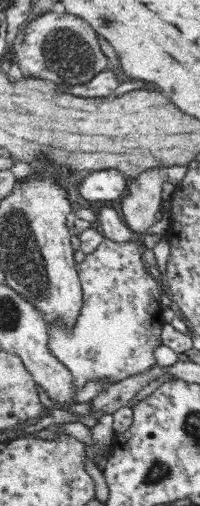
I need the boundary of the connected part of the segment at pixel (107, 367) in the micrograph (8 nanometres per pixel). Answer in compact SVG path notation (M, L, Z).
M104 237L102 242L94 248L90 254L86 254L82 262L76 264L76 271L78 271L78 277L82 287L82 306L78 308L78 316L74 320L74 324L67 326L63 320L59 318L52 318L50 322L46 320L46 349L66 367L70 370L70 375L72 375L72 383L74 383L74 389L78 390L88 384L90 381L98 381L102 385L110 386L124 380L125 378L130 378L131 376L141 375L146 371L149 371L154 365L158 364L155 357L155 350L163 346L162 340L162 325L163 320L163 309L161 307L161 284L156 278L152 277L149 273L148 265L145 263L142 255L138 251L138 245L133 240L126 240L126 242L121 242L120 240L112 240L111 238Z

